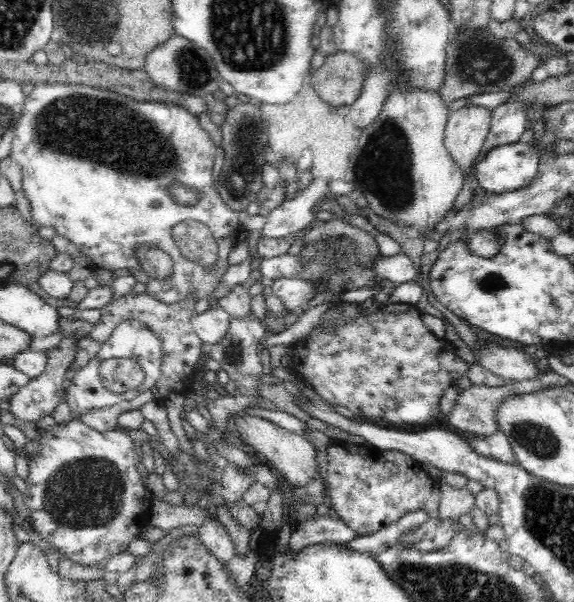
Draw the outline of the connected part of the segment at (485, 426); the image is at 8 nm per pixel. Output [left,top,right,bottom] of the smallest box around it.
[448,381,542,437]

